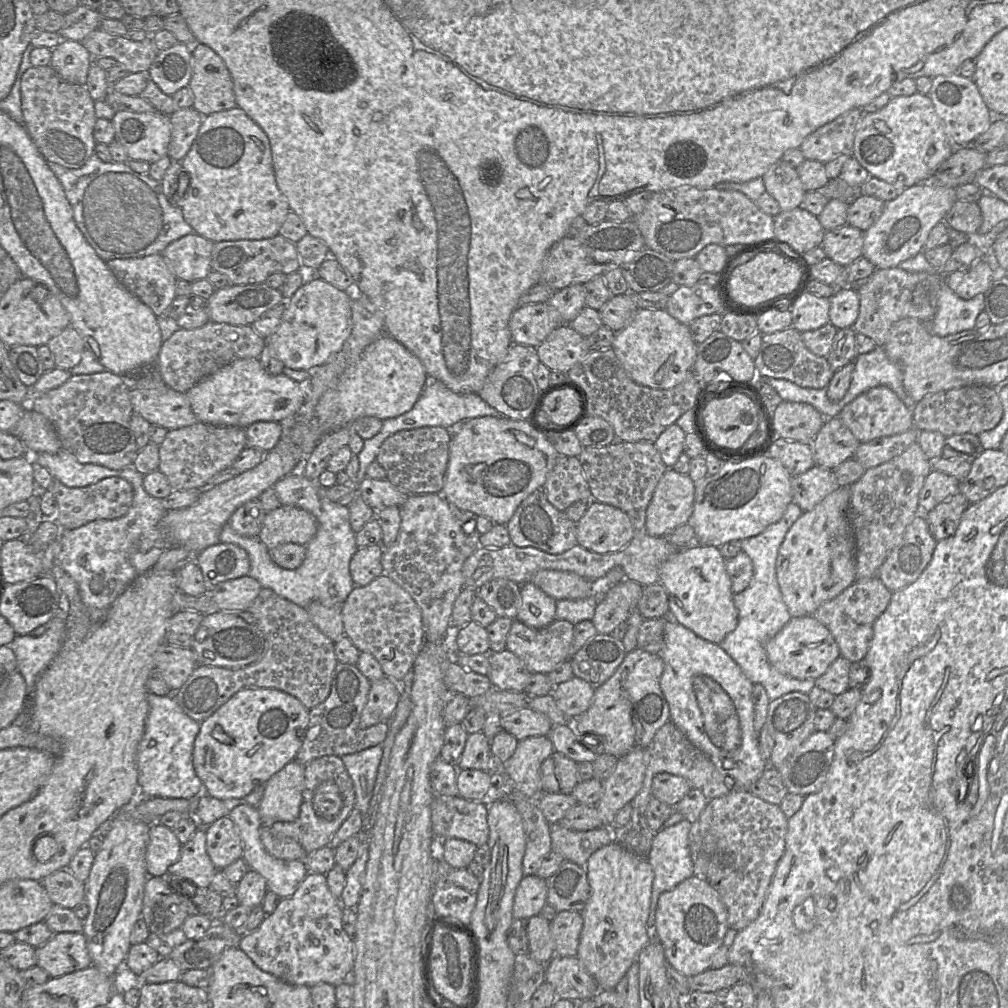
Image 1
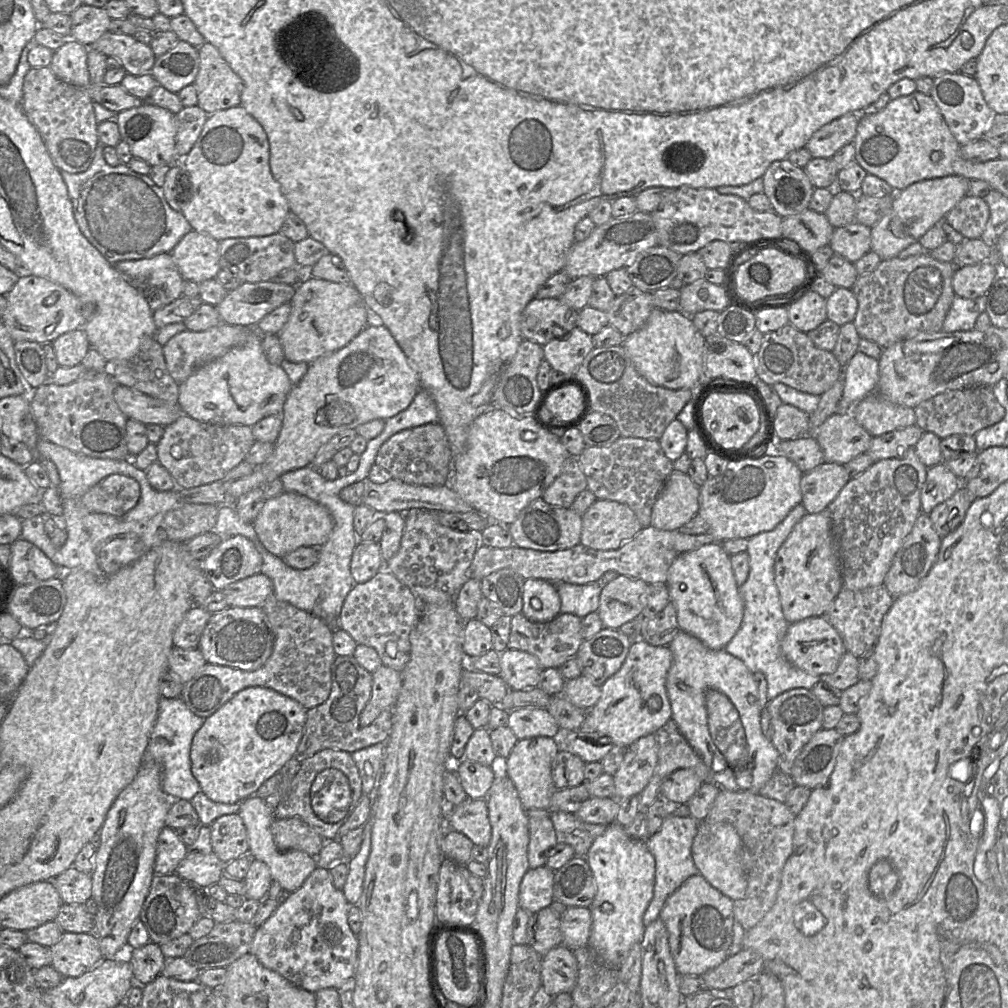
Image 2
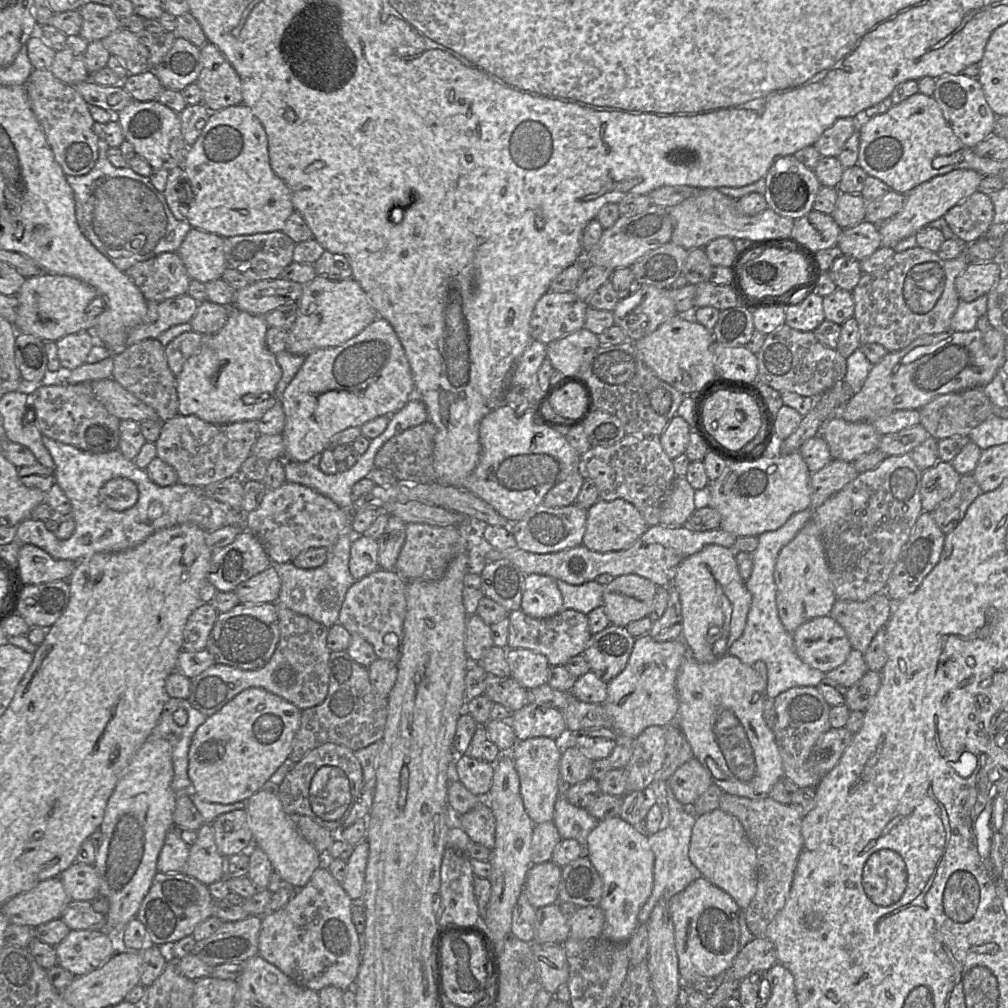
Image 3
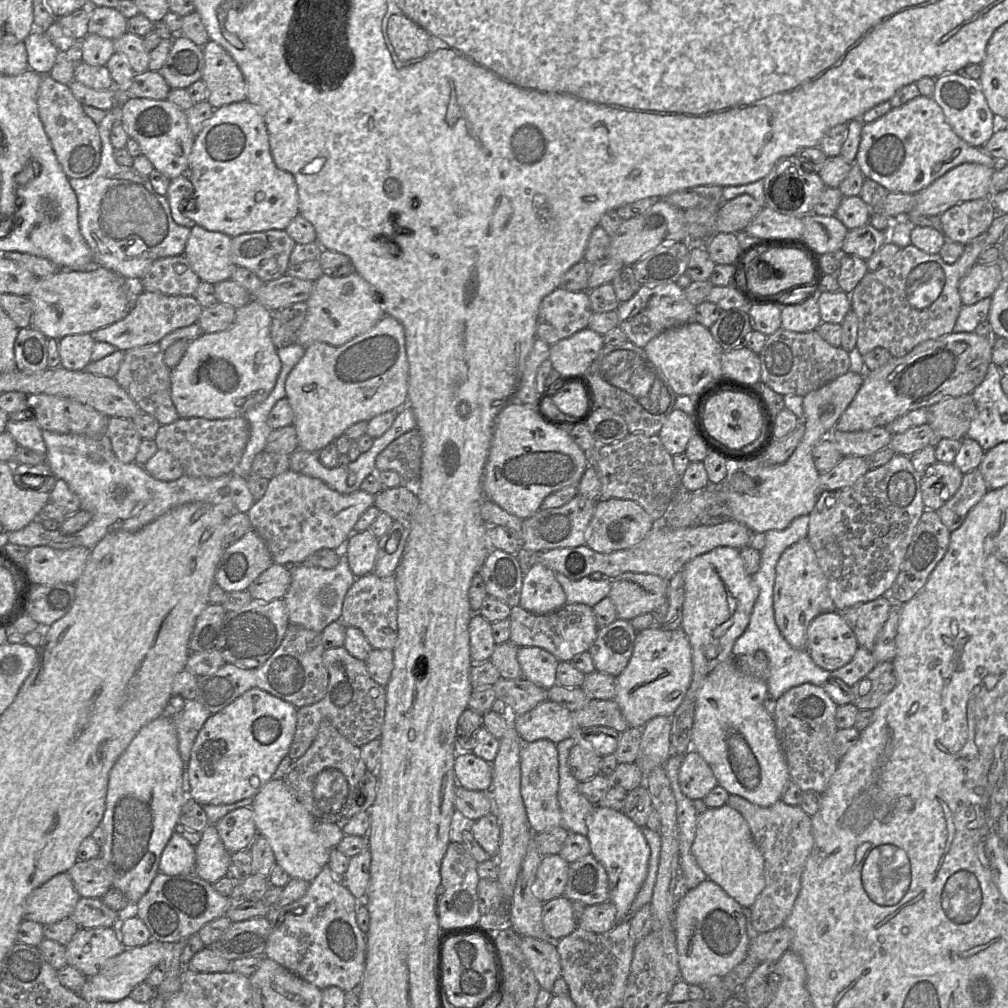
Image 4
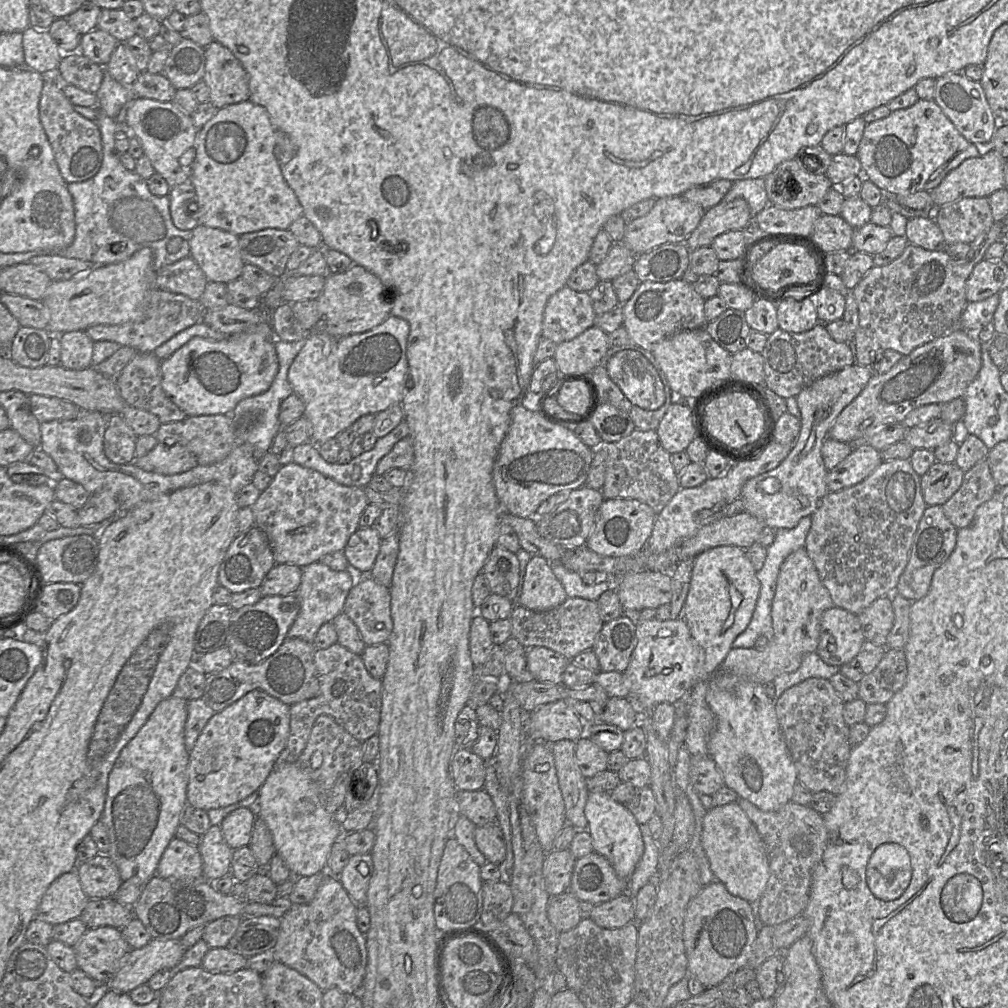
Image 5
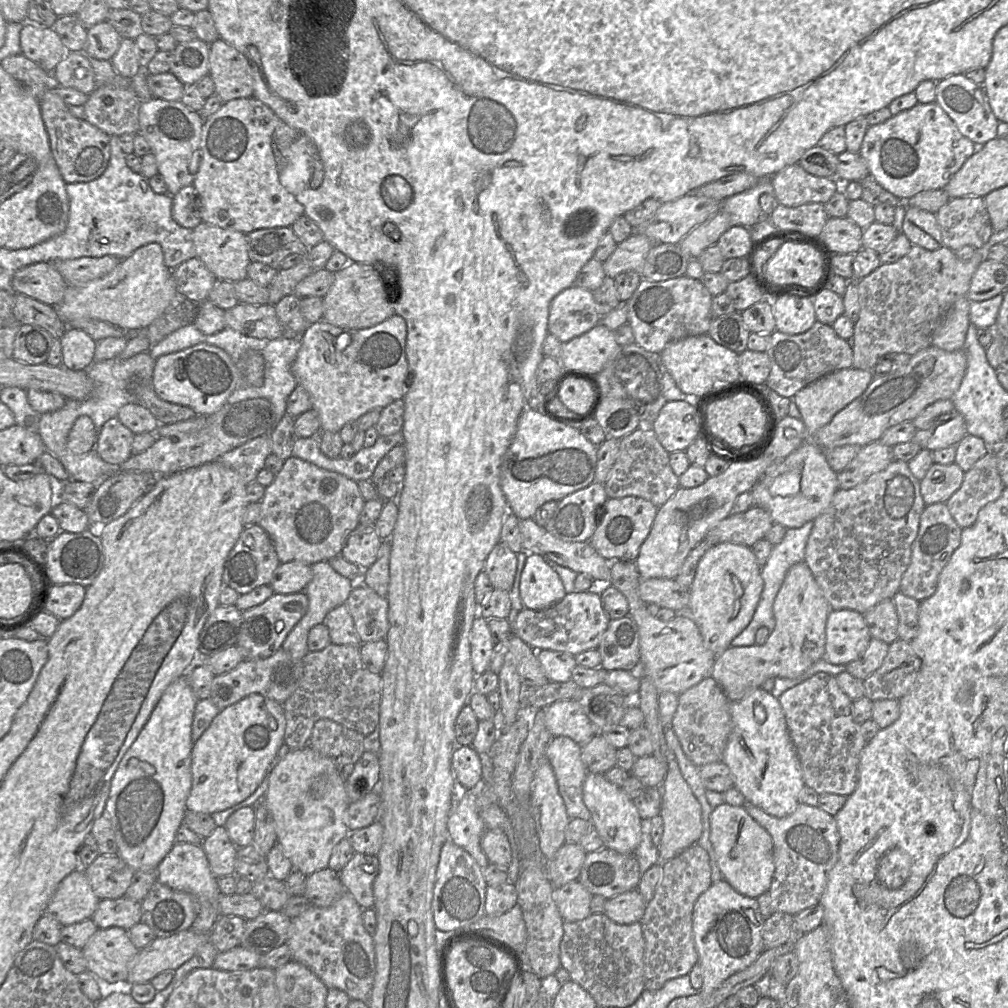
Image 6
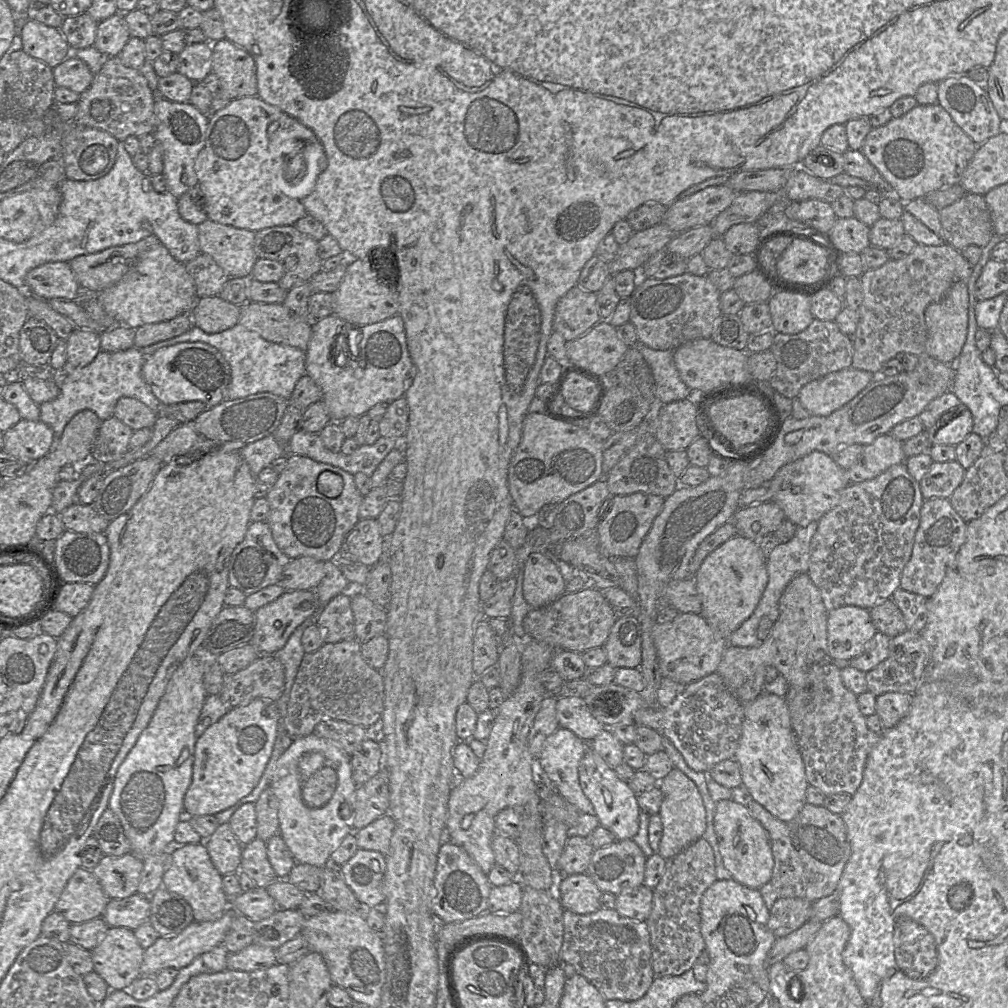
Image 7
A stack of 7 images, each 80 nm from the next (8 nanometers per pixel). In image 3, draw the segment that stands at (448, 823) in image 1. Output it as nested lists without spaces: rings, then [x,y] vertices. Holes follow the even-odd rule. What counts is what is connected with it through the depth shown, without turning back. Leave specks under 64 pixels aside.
[[[480,801],[468,812],[456,816],[456,824],[474,843],[492,850],[495,845],[495,817],[485,801]]]

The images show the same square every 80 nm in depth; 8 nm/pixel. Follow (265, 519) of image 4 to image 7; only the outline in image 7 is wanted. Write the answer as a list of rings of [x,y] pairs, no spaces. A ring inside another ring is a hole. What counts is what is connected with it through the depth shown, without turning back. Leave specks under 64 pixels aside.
[[[288,454],[286,467],[266,496],[270,508],[266,522],[276,545],[290,560],[301,556],[320,561],[335,560],[345,535],[360,519],[363,497],[351,473],[306,456]],[[324,471],[334,472],[343,479],[343,490],[336,498],[326,497],[318,490],[318,477]]]

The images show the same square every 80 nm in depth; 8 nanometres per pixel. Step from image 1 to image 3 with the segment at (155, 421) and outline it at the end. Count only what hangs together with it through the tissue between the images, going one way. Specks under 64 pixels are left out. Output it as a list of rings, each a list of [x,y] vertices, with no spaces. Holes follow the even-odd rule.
[[[112,377],[89,383],[93,395],[120,420],[159,420],[157,412],[123,388]]]

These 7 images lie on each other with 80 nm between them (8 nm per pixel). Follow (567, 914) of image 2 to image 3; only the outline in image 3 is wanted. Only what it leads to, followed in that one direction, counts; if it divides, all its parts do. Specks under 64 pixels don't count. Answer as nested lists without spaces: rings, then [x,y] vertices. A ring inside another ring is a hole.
[[[599,906],[578,908],[569,917],[570,937],[578,940],[601,937],[604,923],[605,915]]]

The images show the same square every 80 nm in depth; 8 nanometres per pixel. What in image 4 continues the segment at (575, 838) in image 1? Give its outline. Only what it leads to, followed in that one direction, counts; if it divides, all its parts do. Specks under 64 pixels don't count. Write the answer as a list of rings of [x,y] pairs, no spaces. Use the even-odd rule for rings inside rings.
[[[572,736],[556,744],[559,772],[558,803],[562,826],[569,833],[587,836],[586,817],[592,812],[595,805],[580,793],[580,782],[570,771],[568,763],[570,749],[577,742],[579,742],[578,737]]]

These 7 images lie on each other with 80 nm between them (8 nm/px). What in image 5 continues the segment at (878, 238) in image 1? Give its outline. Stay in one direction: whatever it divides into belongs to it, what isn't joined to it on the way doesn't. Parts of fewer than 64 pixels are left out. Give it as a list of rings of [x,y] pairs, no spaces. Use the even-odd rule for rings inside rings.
[[[991,146],[984,150],[983,155],[964,160],[950,171],[937,187],[929,191],[934,207],[941,207],[966,197],[989,197],[995,191],[1006,187],[1004,166],[1007,159]]]

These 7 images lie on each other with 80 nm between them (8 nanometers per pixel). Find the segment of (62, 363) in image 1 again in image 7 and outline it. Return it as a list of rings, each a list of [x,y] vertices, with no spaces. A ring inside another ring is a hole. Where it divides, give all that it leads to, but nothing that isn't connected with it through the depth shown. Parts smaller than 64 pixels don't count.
[[[75,328],[66,339],[68,368],[82,368],[89,365],[101,351],[100,334]]]

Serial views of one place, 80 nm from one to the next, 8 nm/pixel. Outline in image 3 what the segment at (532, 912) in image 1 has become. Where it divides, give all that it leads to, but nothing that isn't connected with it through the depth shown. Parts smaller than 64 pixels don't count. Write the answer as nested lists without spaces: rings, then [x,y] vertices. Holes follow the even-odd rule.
[[[551,860],[530,866],[523,892],[535,909],[559,902],[558,888],[561,880],[561,869],[562,867]]]

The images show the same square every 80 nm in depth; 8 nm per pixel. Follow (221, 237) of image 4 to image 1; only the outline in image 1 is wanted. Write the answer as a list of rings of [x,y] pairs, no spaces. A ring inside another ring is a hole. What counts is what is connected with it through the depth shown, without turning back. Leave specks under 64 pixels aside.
[[[192,233],[169,244],[161,253],[178,280],[193,283],[212,271],[213,242]]]

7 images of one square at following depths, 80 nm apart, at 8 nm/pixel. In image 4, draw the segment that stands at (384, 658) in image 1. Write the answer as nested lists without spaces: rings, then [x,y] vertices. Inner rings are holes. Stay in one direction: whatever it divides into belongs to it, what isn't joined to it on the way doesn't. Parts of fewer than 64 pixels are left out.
[[[373,572],[357,577],[342,604],[340,621],[358,628],[373,649],[393,649],[397,639],[397,592],[394,576],[379,577]]]

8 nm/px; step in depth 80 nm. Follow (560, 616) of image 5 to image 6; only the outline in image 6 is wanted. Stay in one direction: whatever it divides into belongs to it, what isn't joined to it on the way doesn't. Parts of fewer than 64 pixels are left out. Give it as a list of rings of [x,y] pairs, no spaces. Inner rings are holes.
[[[595,586],[583,592],[566,593],[564,598],[543,610],[522,609],[513,624],[513,634],[534,650],[554,650],[577,654],[596,649],[611,621],[603,609],[600,587]]]

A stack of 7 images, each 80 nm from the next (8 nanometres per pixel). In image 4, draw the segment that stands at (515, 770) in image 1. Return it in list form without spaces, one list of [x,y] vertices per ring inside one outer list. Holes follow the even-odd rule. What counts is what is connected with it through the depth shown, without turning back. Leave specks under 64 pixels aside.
[[[546,739],[523,743],[520,751],[520,794],[533,833],[562,826],[558,803],[558,786],[559,772],[556,744]]]

